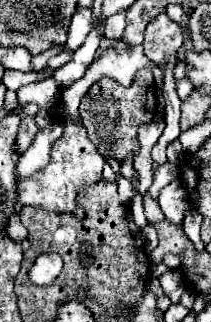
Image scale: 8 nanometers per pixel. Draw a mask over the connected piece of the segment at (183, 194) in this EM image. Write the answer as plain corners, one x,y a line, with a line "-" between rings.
176,177
172,183
166,185
158,197
162,213
166,215
168,221
172,221
176,225
182,225
186,201
188,201
188,191
186,191
184,181
180,177

